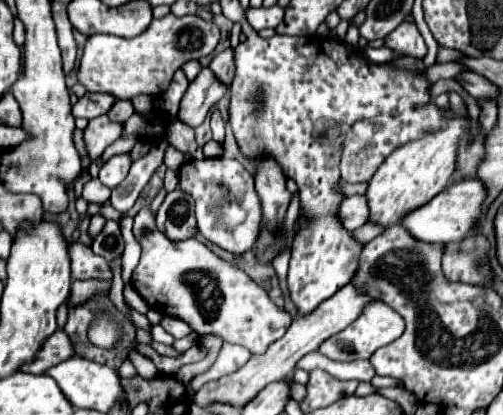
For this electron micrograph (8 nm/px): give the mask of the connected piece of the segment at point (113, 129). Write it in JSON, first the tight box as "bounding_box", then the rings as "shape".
{"bounding_box":[85,116,123,160],"shape":[[[99,116],[89,120],[89,126],[85,130],[85,144],[91,160],[99,158],[109,144],[121,138],[121,132],[123,132],[123,124],[109,120],[109,116]]]}

